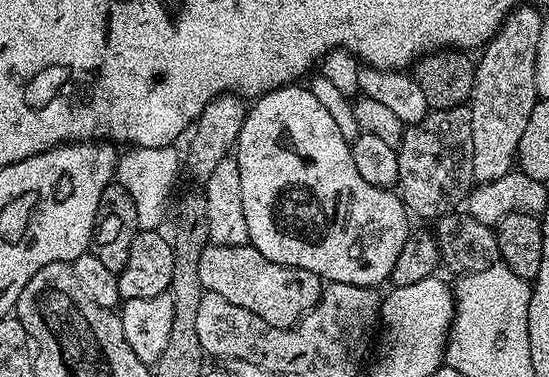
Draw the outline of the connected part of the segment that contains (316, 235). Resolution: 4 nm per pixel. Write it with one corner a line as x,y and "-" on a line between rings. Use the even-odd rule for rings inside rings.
303,84
281,85
251,102
234,146
234,160
242,175
248,240
266,259
314,271
325,282
337,285
380,287
391,278
398,251
410,232
410,214
392,189
374,187
358,175
350,142
338,131
330,111

